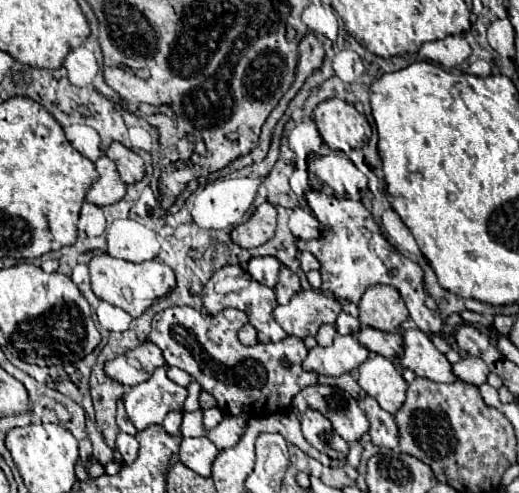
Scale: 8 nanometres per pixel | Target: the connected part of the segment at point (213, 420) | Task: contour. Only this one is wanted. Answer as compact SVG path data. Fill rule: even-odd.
M213 407L203 410L203 422L207 430L216 427L222 420L223 412L219 408Z

